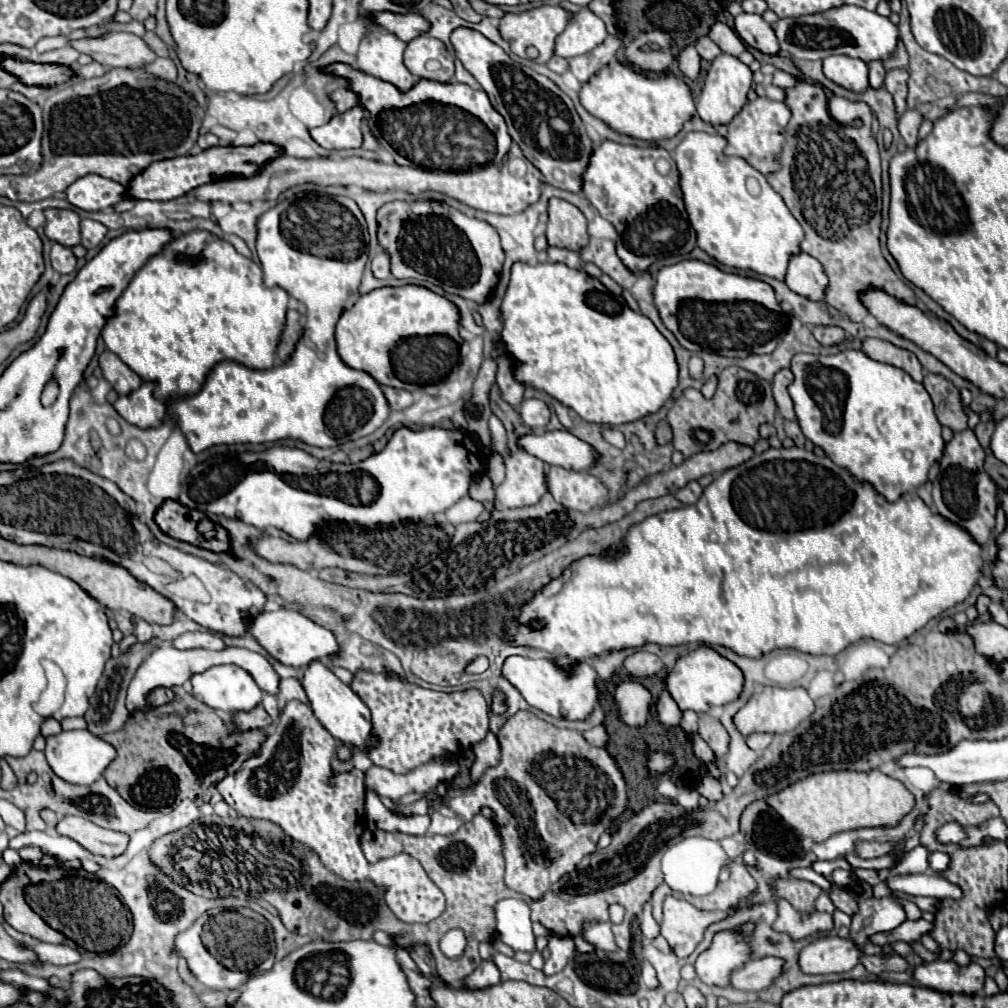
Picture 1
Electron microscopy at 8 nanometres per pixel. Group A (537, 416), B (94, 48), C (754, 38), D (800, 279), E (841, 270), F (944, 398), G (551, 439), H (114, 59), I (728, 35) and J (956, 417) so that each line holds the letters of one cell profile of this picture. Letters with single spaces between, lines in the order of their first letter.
A
B H
C
D
E
F J
G
I

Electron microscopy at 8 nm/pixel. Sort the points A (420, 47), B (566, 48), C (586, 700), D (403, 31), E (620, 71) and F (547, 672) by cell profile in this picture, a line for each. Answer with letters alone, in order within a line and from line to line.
A
B
C F
D
E

